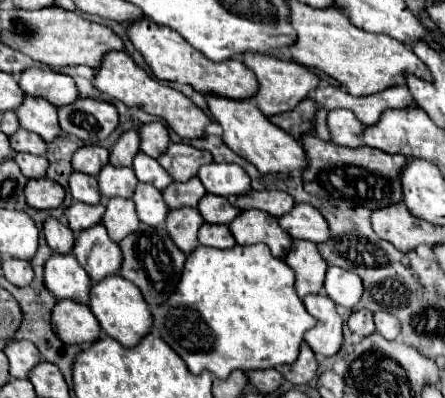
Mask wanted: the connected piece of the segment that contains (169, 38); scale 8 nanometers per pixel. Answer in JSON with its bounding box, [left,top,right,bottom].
[129,19,259,101]

